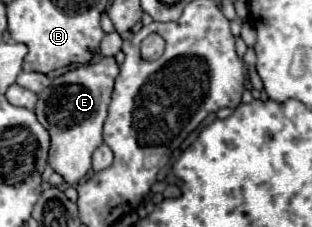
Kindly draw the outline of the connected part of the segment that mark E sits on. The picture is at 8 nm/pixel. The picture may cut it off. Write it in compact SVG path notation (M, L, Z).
M102 58L96 64L74 68L58 78L38 94L36 118L50 134L50 160L54 172L58 172L66 184L76 186L92 168L92 154L102 144L102 124L110 104L114 78L118 76L118 64L114 58Z

